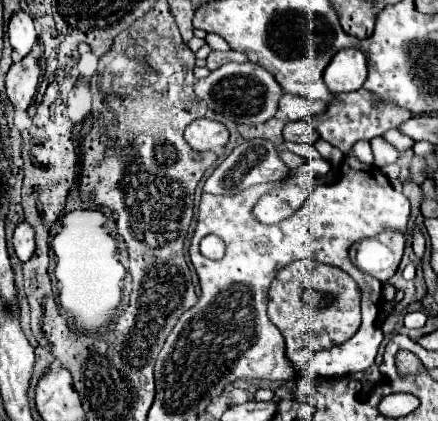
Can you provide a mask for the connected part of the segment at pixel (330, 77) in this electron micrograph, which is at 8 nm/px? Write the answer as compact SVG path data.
M356 48L340 50L324 70L324 84L332 94L356 92L368 80L366 58Z

